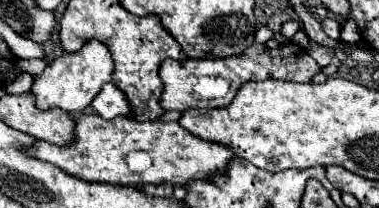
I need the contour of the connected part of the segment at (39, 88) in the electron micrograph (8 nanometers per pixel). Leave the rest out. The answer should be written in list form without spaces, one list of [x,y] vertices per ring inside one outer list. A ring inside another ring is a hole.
[[[89,39],[79,51],[75,53],[65,51],[61,57],[53,59],[45,67],[45,71],[35,77],[31,93],[35,95],[35,103],[39,109],[59,107],[67,113],[81,113],[101,91],[101,87],[111,81],[111,75],[113,75],[113,57],[109,55],[107,45],[97,39]]]

